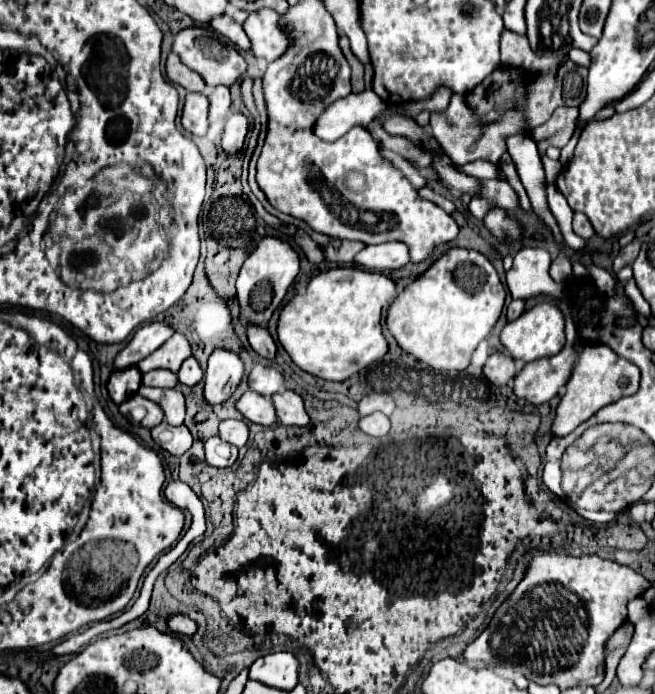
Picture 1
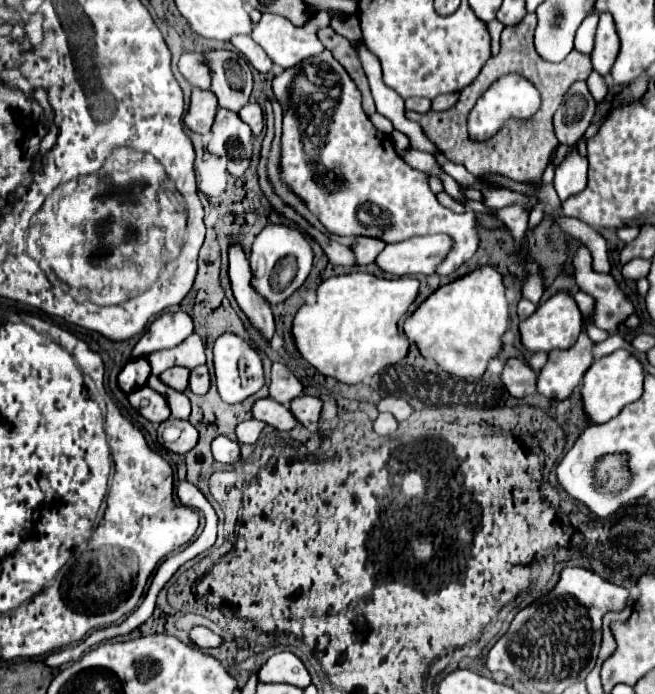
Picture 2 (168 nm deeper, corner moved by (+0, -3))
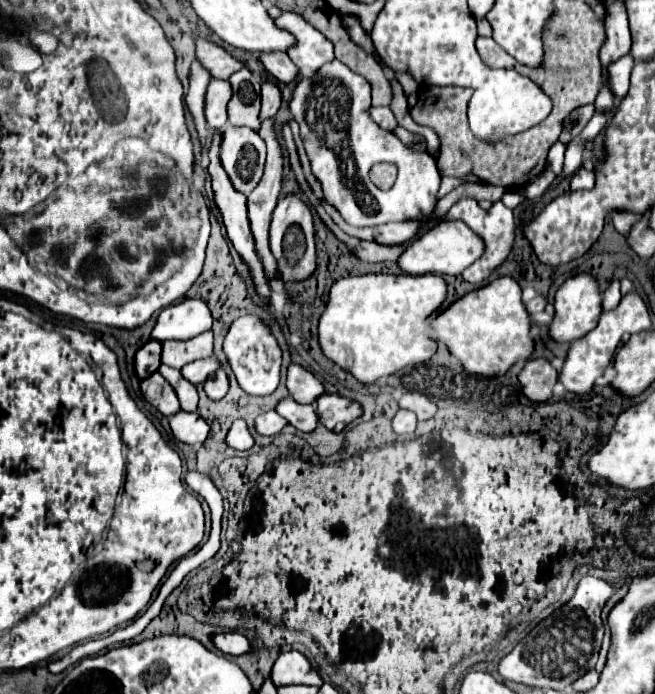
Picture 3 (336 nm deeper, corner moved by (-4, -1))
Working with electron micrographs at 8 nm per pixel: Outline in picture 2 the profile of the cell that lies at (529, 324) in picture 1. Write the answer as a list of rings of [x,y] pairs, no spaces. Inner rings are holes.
[[[556,292],[550,300],[546,300],[544,304],[538,306],[538,310],[526,318],[520,324],[520,336],[522,336],[522,344],[528,350],[542,350],[542,352],[550,352],[554,348],[570,348],[572,344],[576,344],[578,336],[582,332],[582,314],[572,298],[572,294],[568,292]]]

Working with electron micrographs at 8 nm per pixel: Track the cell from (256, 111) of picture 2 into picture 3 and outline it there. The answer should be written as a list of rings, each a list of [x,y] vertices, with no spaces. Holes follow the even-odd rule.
[[[264,82],[262,84],[262,108],[260,108],[260,120],[268,120],[272,118],[280,108],[280,90],[278,86]]]

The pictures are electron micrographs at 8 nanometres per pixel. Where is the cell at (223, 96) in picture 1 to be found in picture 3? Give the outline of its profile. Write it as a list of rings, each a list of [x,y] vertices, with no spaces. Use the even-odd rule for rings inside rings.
[[[228,124],[222,132],[220,160],[232,186],[242,194],[250,194],[264,170],[266,144],[256,130]]]

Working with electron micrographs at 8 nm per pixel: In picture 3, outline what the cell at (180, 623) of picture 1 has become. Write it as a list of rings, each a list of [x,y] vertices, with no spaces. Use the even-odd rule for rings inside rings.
[[[238,632],[216,634],[216,636],[212,636],[212,642],[218,650],[222,650],[224,654],[232,654],[232,656],[240,656],[240,654],[250,650],[250,644],[248,644],[246,636],[238,634]]]

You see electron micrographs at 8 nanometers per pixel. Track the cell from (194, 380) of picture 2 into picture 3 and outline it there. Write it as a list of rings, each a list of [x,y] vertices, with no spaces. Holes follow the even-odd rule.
[[[216,370],[212,376],[208,376],[208,380],[202,386],[208,398],[220,400],[228,392],[228,376],[224,374],[224,370]]]

